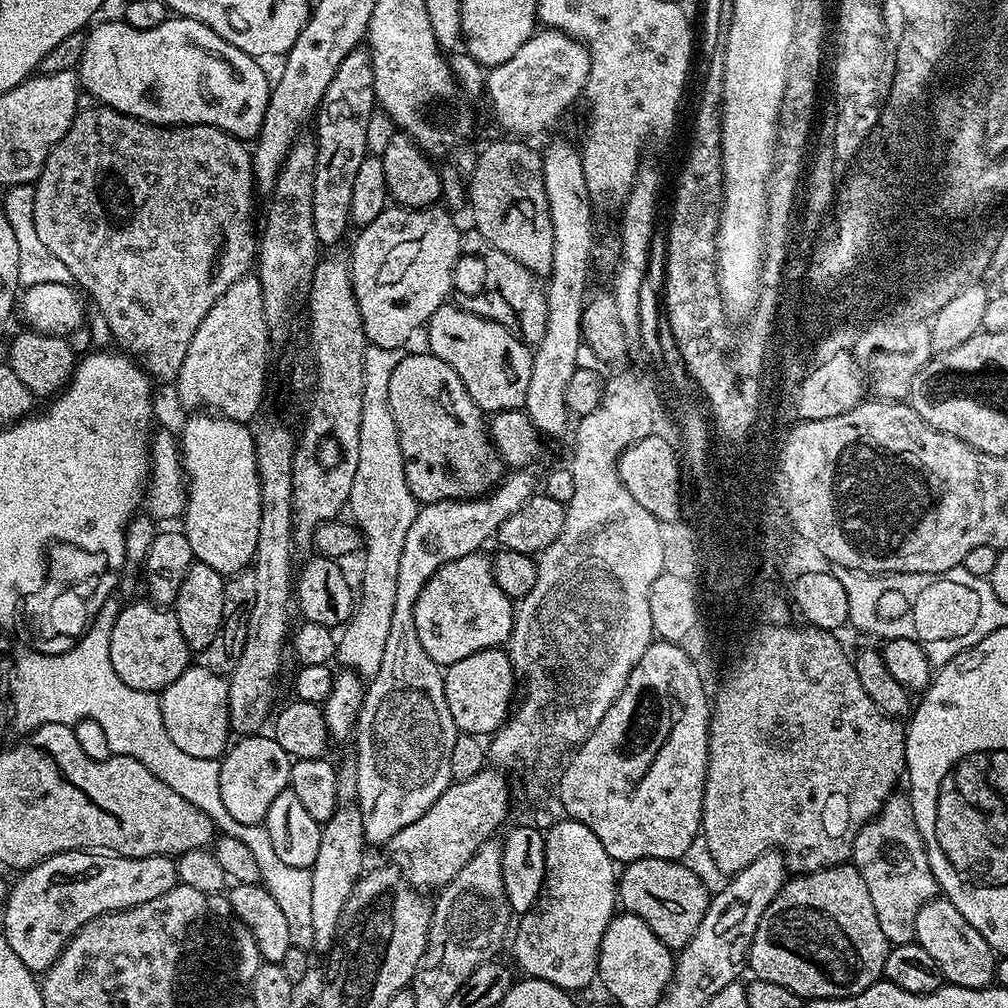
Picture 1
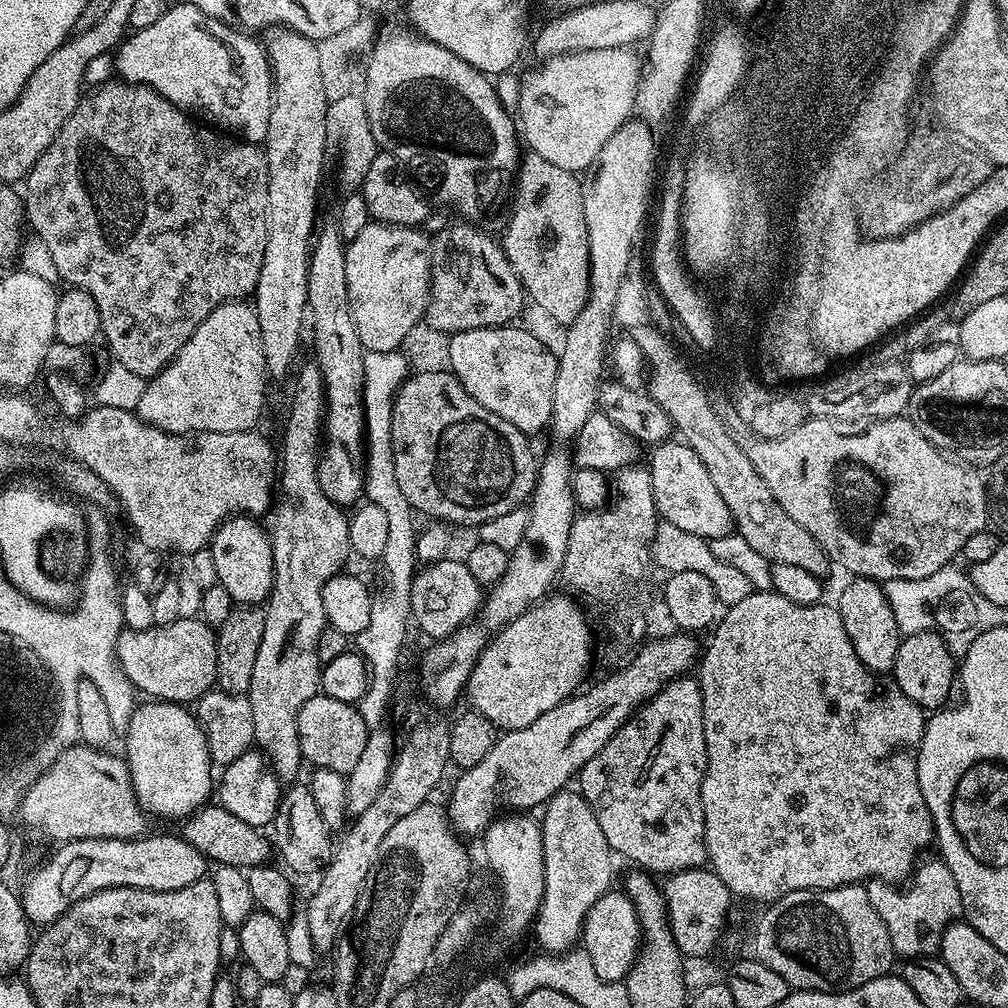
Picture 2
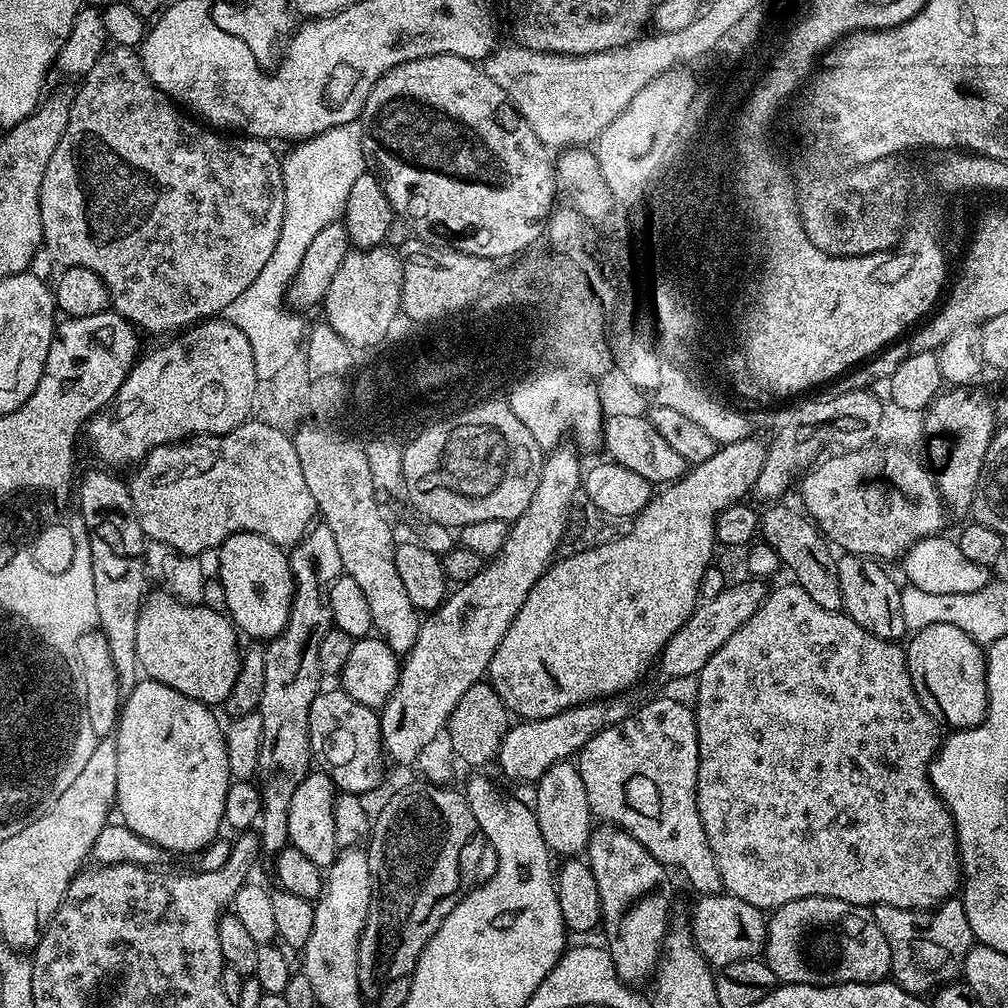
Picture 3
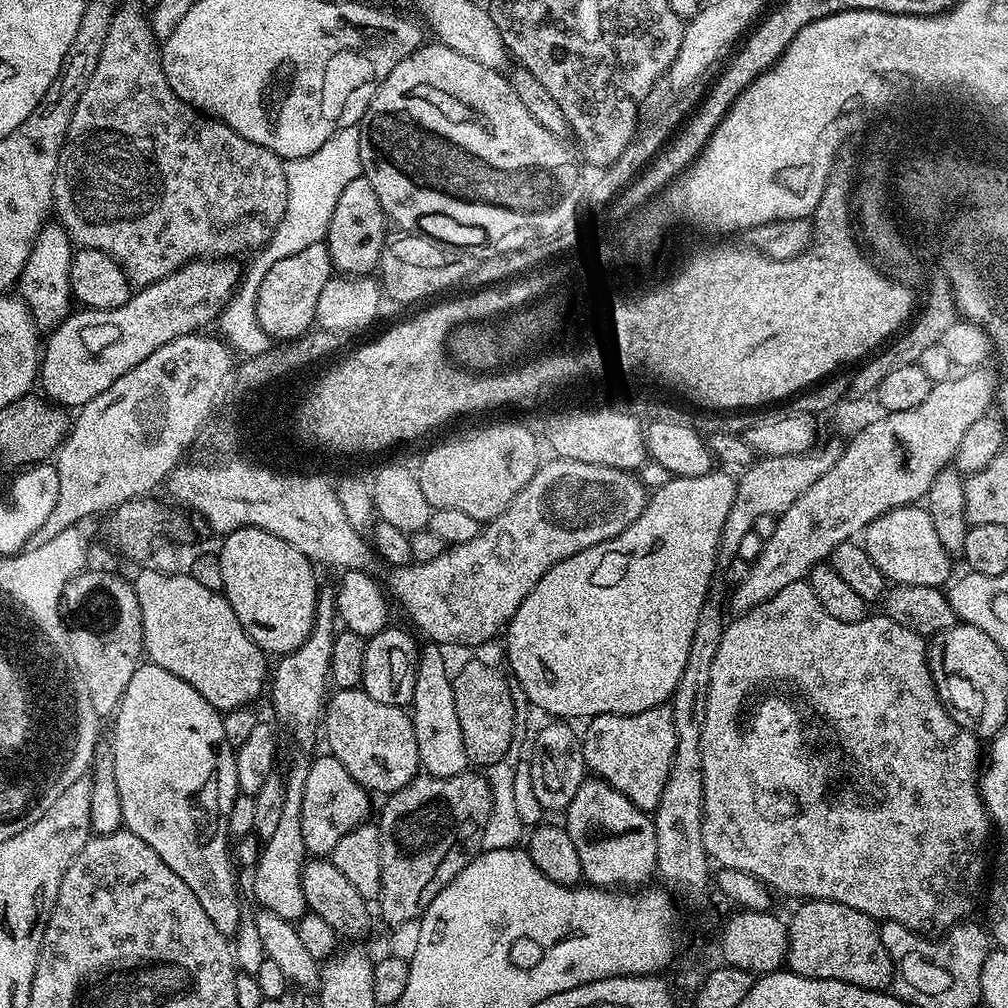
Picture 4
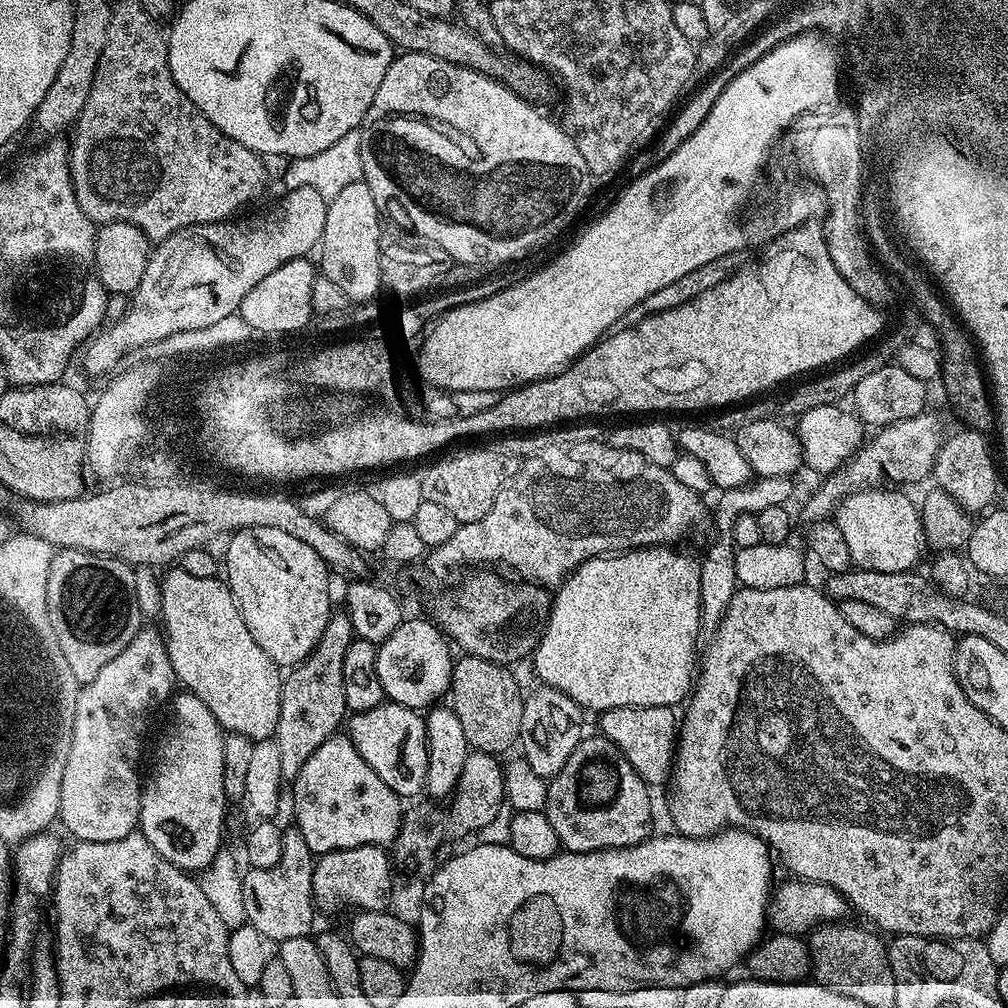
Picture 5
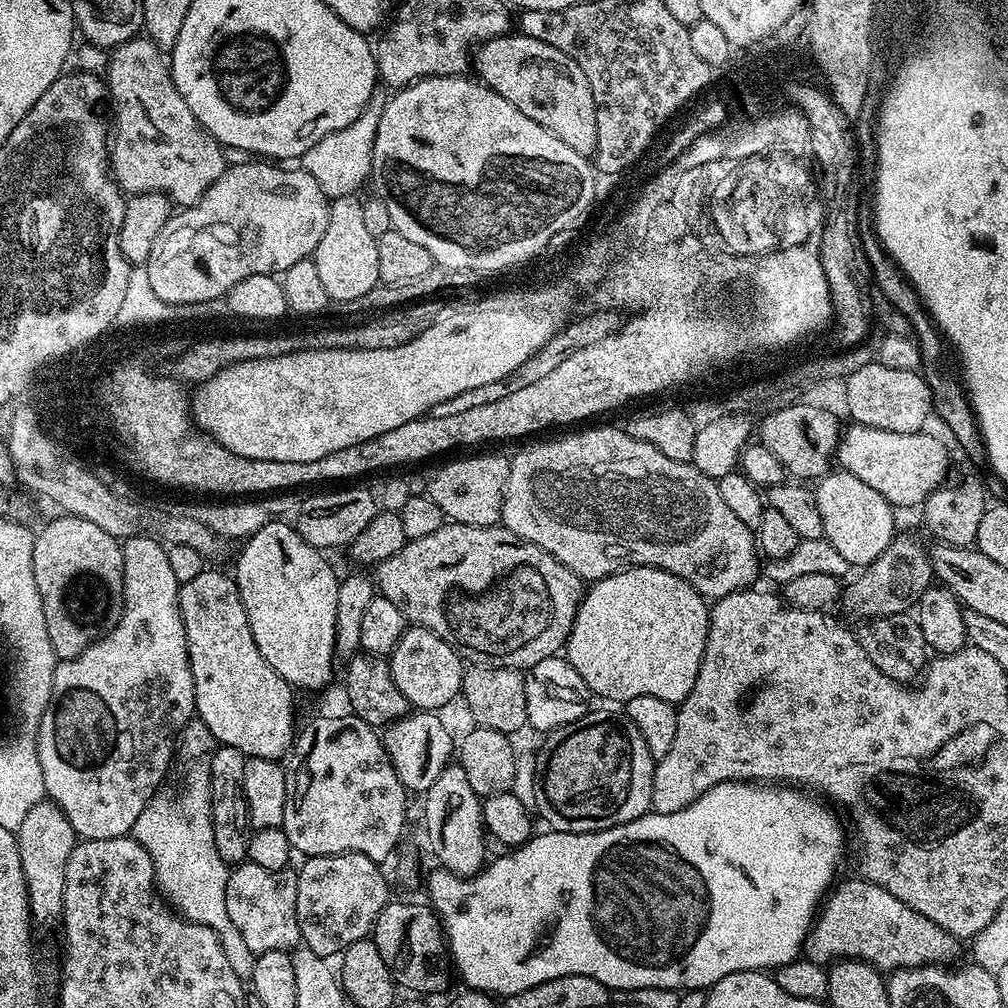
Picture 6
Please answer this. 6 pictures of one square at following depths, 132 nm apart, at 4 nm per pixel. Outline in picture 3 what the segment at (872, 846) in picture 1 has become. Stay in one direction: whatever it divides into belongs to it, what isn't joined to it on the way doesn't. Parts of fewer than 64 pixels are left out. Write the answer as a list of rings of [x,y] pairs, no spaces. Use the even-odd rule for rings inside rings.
[[[949,898],[938,907],[927,910],[877,904],[872,908],[872,913],[882,934],[886,934],[886,942],[890,942],[891,979],[899,984],[902,990],[928,994],[939,988],[941,984],[953,983],[963,973],[966,954],[974,946],[974,937],[970,930],[970,922],[966,918],[963,899]]]

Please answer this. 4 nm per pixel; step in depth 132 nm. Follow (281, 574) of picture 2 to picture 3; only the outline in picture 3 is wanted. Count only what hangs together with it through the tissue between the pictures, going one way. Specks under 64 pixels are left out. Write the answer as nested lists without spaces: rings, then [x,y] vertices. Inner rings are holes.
[[[322,522],[309,528],[308,533],[296,543],[291,549],[290,559],[296,587],[292,595],[292,609],[284,629],[267,641],[264,650],[266,682],[258,709],[262,718],[262,746],[258,750],[256,767],[260,789],[258,831],[263,851],[269,854],[289,847],[290,802],[294,799],[294,790],[298,790],[298,782],[308,776],[313,763],[308,723],[310,702],[314,702],[314,698],[322,690],[318,642],[322,642],[322,634],[326,634],[334,626],[328,587],[344,570],[334,534],[330,534],[330,530]]]

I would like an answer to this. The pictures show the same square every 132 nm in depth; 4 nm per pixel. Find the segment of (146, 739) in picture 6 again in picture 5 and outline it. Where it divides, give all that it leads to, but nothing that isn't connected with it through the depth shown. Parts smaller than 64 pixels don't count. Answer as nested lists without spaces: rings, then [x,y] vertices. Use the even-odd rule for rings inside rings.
[[[141,627],[140,633],[130,642],[130,646],[126,646],[126,650],[122,650],[122,654],[118,654],[118,658],[114,658],[110,662],[106,662],[106,666],[102,666],[102,670],[98,672],[98,678],[94,678],[90,683],[81,687],[78,698],[76,699],[76,709],[72,715],[72,741],[70,742],[70,750],[66,758],[66,770],[62,774],[62,792],[60,794],[60,814],[59,823],[64,823],[68,827],[68,832],[77,841],[85,840],[86,842],[114,842],[118,838],[126,838],[126,834],[137,831],[140,822],[140,794],[142,791],[141,777],[136,777],[136,767],[140,764],[140,735],[144,732],[144,719],[155,710],[159,704],[167,705],[173,699],[174,689],[177,687],[178,681],[174,670],[170,666],[170,658],[168,651],[164,645],[164,633],[159,627],[148,628]]]

